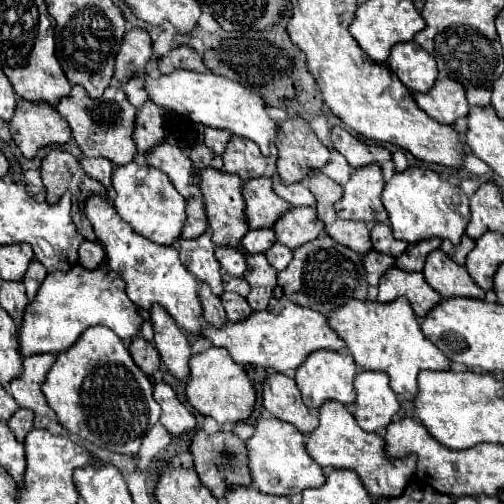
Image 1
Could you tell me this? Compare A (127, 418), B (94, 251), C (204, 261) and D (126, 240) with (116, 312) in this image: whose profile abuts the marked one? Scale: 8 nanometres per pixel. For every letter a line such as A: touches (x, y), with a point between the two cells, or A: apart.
A: touches (88, 327)
B: touches (87, 268)
C: apart
D: touches (124, 283)

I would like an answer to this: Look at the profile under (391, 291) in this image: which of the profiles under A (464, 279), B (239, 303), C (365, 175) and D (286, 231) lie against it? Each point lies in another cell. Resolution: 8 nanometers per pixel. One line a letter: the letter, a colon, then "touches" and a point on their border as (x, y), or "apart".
A: touches (430, 285)
B: apart
C: apart
D: apart

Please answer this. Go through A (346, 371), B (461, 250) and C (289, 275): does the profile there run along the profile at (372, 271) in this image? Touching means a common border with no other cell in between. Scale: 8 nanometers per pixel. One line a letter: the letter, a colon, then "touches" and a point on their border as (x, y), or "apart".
A: apart
B: apart
C: touches (364, 270)

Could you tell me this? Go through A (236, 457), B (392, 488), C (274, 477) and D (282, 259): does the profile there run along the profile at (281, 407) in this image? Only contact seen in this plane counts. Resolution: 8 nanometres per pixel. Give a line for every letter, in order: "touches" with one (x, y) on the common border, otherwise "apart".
A: apart
B: touches (318, 423)
C: touches (286, 421)
D: apart

